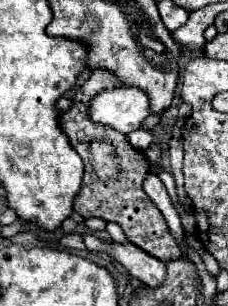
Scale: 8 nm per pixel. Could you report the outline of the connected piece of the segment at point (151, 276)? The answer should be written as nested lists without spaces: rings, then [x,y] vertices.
[[[91,233],[83,235],[83,243],[89,251],[107,251],[107,253],[111,253],[135,279],[139,279],[147,287],[159,289],[163,285],[165,277],[167,277],[165,263],[151,257],[149,253],[145,253],[143,249],[139,249],[133,243],[123,243],[123,245],[103,243],[101,239],[97,239]]]

